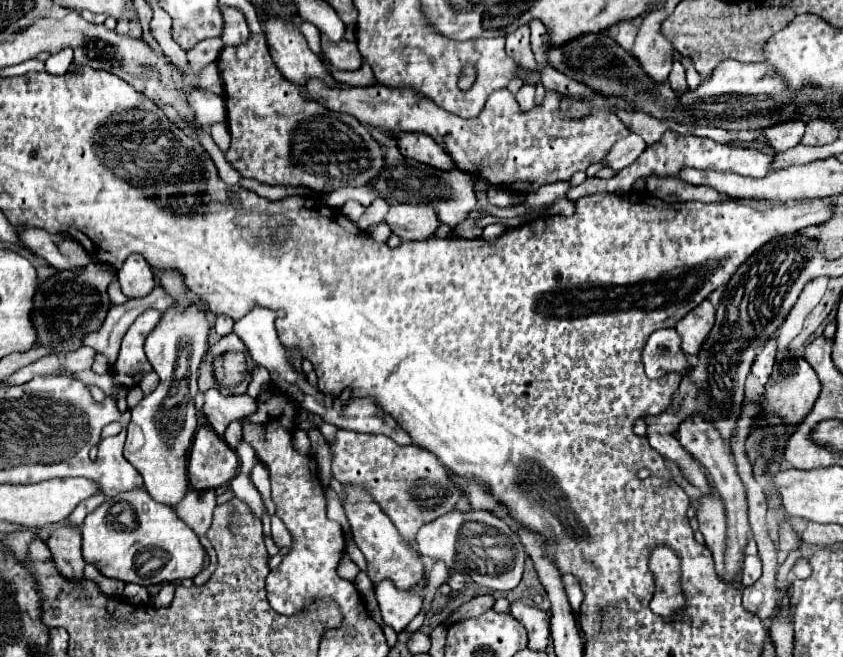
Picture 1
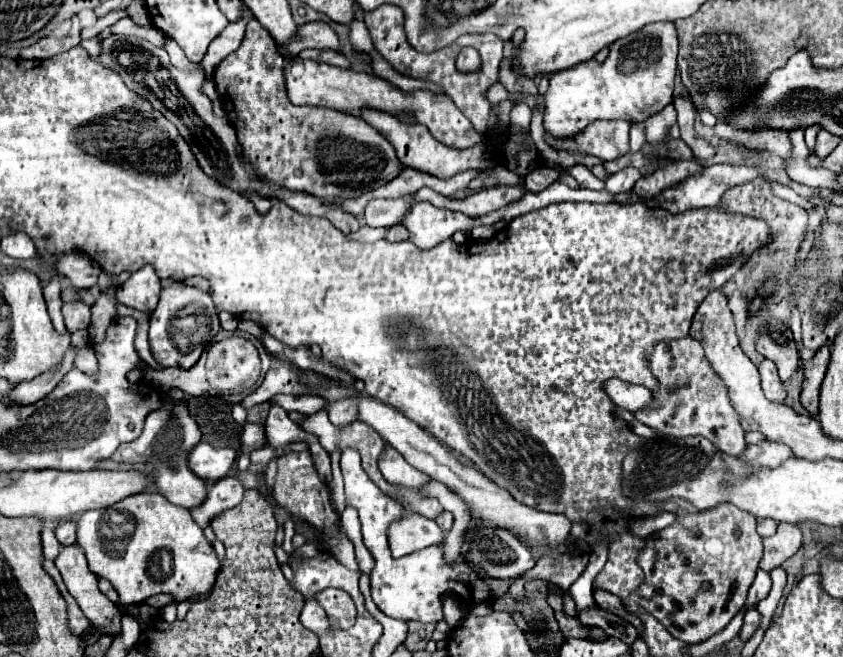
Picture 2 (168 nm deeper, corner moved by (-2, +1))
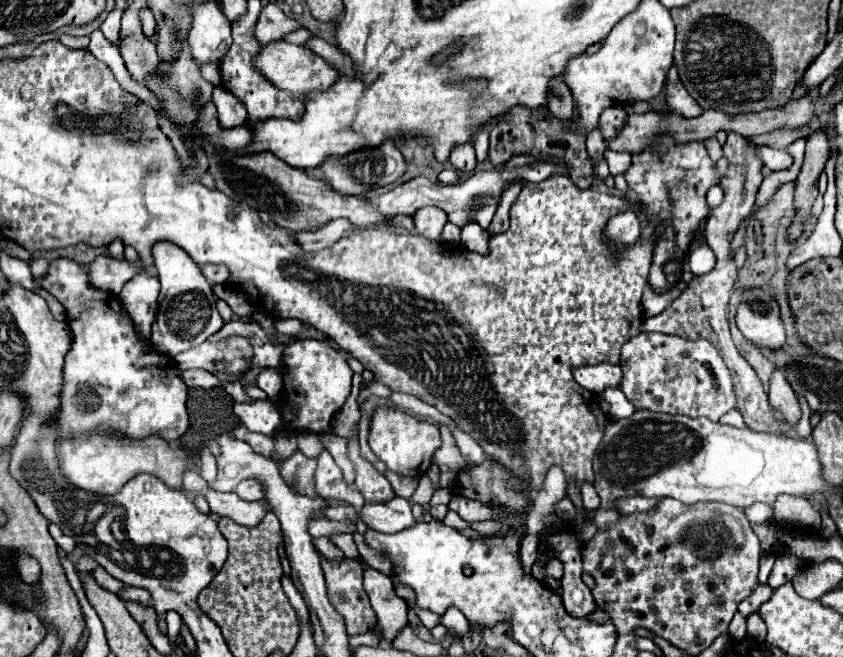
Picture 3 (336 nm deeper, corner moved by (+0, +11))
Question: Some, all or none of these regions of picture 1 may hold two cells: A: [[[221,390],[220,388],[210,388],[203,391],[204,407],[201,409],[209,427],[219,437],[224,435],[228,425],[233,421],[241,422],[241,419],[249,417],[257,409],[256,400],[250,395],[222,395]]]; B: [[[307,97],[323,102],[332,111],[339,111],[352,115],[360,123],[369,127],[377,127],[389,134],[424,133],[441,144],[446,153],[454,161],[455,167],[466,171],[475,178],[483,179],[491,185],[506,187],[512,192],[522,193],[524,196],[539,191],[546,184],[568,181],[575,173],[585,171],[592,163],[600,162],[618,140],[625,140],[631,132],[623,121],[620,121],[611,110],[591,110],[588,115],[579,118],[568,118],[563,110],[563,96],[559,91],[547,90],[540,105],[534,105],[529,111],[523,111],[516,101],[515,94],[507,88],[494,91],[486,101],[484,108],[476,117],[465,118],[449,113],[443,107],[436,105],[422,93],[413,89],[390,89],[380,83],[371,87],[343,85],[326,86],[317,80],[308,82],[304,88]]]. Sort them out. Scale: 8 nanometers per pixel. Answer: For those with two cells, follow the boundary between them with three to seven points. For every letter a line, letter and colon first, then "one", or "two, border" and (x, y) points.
A: one
B: one

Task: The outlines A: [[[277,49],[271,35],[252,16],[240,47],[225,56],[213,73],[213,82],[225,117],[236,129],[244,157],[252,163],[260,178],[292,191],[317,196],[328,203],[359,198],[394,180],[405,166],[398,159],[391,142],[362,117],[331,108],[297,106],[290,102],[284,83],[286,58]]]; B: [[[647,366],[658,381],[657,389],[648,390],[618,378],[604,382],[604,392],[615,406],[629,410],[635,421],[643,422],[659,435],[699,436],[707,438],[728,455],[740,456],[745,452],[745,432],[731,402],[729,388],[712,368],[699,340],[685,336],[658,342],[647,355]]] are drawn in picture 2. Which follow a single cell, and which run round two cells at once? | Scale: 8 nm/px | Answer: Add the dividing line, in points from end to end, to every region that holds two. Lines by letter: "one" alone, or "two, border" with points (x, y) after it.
A: one
B: two, border (651, 390), (652, 402), (633, 413)

